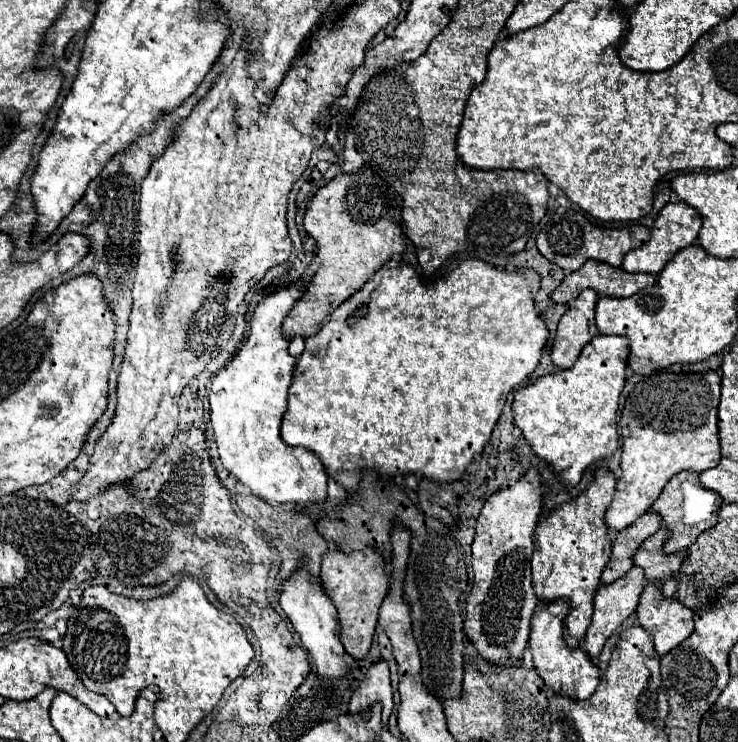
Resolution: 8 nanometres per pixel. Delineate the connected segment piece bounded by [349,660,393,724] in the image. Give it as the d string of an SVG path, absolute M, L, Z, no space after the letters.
M385 660L373 664L367 670L359 688L351 696L349 712L351 714L359 714L359 712L367 714L367 710L375 702L383 704L383 722L387 724L387 718L393 708L393 692L391 692L391 682L389 682L389 666Z

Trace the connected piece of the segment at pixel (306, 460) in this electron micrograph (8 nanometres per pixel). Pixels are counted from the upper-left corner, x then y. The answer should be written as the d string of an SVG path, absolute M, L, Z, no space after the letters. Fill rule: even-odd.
M301 278L259 300L251 314L247 340L213 378L209 392L213 436L223 466L255 496L269 504L311 504L327 498L327 474L321 460L311 454L311 450L289 446L281 438L281 420L287 410L287 390L295 366L281 324L293 304L301 298L307 284L309 278Z

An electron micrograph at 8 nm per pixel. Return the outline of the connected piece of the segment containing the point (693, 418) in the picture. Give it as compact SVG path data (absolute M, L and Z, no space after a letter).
M681 364L661 368L629 392L621 412L623 458L617 490L605 522L613 530L631 526L659 498L663 486L681 470L705 472L721 460L717 406L721 378L715 370L683 372Z

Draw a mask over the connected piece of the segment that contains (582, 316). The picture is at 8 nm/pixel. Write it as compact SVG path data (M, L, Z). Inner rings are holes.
M587 288L569 304L569 310L559 320L557 336L551 350L551 360L559 370L571 368L579 358L581 350L585 348L585 344L599 332L593 318L595 304L597 292Z

